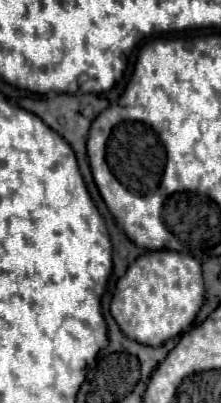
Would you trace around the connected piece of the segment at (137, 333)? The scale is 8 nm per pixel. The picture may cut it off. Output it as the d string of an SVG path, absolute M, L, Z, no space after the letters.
M149 251L129 265L127 273L119 279L111 301L111 315L129 339L159 347L193 323L203 297L205 287L197 259L177 251Z

